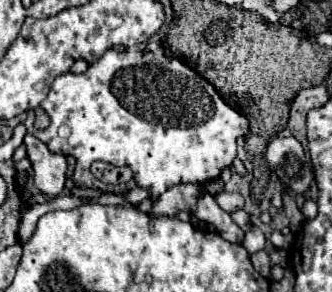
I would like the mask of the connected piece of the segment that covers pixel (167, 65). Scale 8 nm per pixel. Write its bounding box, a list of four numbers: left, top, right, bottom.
[24,50,248,200]

